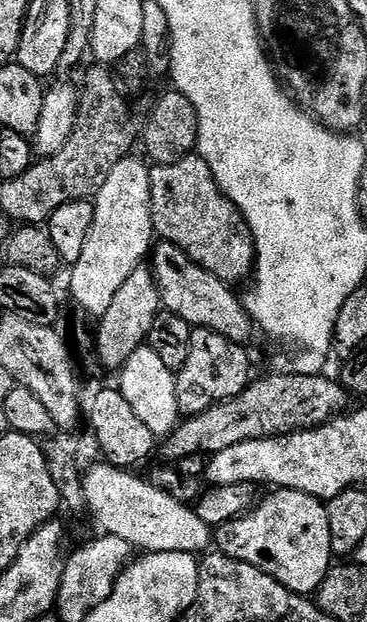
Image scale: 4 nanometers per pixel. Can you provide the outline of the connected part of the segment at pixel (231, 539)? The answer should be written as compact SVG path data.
M277 488L269 493L273 494L267 495L266 498L264 495L246 514L216 527L216 549L235 560L243 560L243 564L251 564L267 572L267 576L271 576L291 592L306 596L316 595L317 589L321 587L335 562L335 555L331 548L331 523L327 520L327 505L322 499L298 490Z

